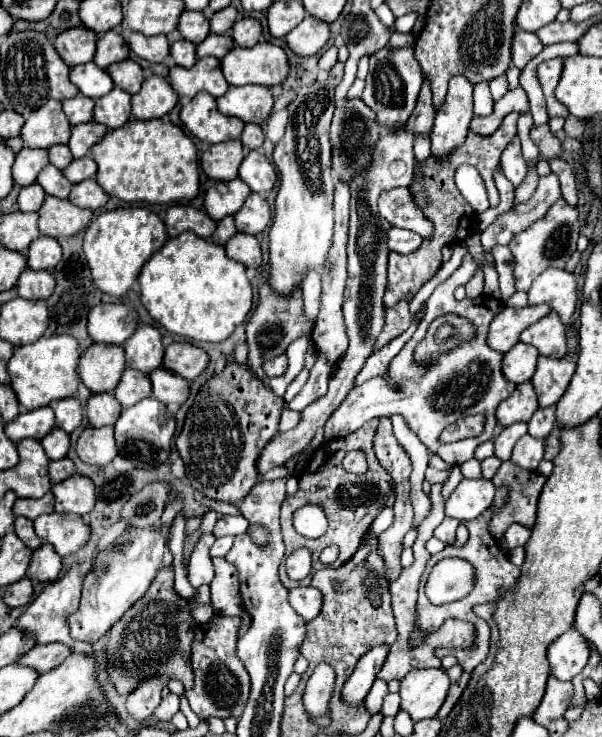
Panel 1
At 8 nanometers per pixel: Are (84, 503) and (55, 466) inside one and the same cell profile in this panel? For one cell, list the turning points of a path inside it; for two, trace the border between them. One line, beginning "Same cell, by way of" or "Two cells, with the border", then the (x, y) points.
Two cells, with the border (53, 484), (60, 483), (60, 481), (65, 481), (66, 479), (72, 477), (72, 475), (75, 475), (77, 472)

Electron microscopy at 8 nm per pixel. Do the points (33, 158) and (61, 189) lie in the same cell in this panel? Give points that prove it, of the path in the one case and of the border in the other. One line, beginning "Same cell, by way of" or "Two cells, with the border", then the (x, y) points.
Two cells, with the border (37, 182), (37, 178), (40, 174), (40, 171), (42, 171), (42, 169), (44, 169), (46, 165), (50, 164)

